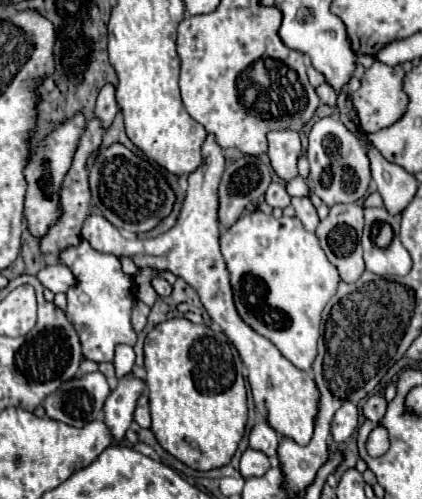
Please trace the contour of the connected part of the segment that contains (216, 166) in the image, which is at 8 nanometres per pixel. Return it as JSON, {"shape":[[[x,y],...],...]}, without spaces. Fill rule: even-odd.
{"shape":[[[206,134],[206,140],[202,144],[202,164],[190,172],[188,176],[188,190],[186,190],[186,200],[184,200],[184,206],[182,206],[182,212],[178,216],[178,224],[168,230],[166,234],[158,236],[158,238],[148,238],[148,240],[136,240],[136,242],[130,242],[130,240],[124,240],[118,230],[100,214],[92,214],[86,222],[84,222],[84,228],[82,228],[82,238],[90,242],[90,246],[98,252],[104,252],[104,254],[114,254],[114,256],[130,256],[138,268],[152,268],[156,272],[172,272],[174,276],[186,280],[200,296],[204,308],[208,310],[210,318],[222,326],[224,334],[230,338],[230,342],[234,344],[234,348],[238,350],[242,362],[246,364],[248,368],[248,382],[250,382],[250,390],[252,390],[252,396],[254,396],[254,406],[256,406],[256,412],[284,438],[290,438],[294,440],[296,444],[300,446],[306,446],[312,438],[312,432],[314,432],[314,422],[316,422],[316,416],[318,416],[318,400],[320,400],[320,394],[318,394],[318,388],[316,388],[316,382],[312,380],[310,374],[298,370],[290,360],[286,360],[280,350],[266,338],[262,338],[260,334],[254,334],[254,330],[250,330],[250,326],[246,326],[246,322],[242,322],[242,318],[238,318],[238,312],[234,310],[234,302],[232,302],[232,290],[230,290],[230,280],[228,280],[228,270],[226,270],[226,264],[224,264],[224,258],[220,254],[220,226],[218,226],[218,182],[220,182],[220,176],[222,176],[222,170],[224,170],[224,154],[222,154],[222,148],[218,146],[214,134]]]}

